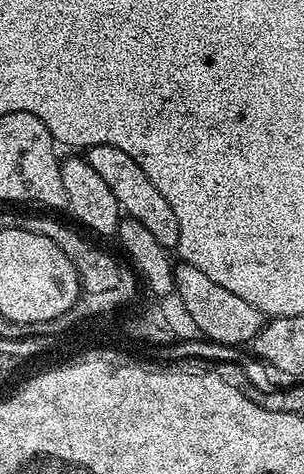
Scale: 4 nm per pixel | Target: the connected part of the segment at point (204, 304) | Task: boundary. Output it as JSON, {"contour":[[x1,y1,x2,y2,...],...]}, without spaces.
{"contour":[[179,261,174,267,174,288,176,294,184,302,195,325,197,333,208,342,218,342,220,345,245,347,253,343,262,327,266,325,268,318,256,304,248,304,240,296,228,292,228,288,220,288,200,268,192,268,192,264]]}

